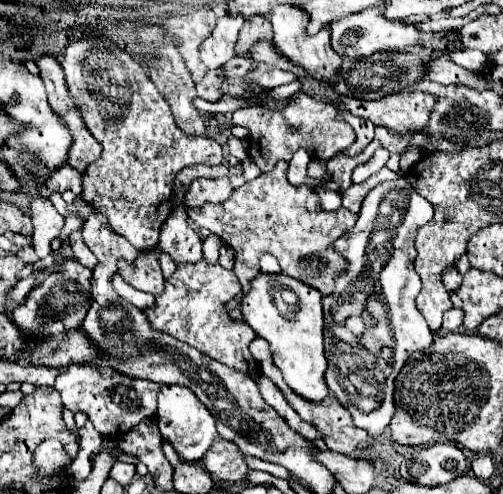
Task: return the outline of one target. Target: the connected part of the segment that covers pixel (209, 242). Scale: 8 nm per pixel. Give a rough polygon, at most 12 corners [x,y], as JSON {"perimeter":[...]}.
{"perimeter":[[214,234],[204,240],[204,258],[218,262],[220,238]]}

